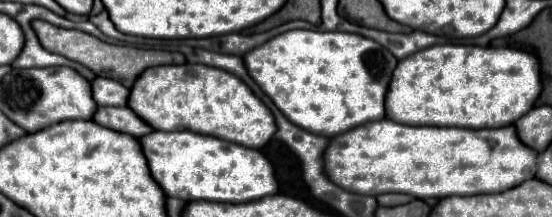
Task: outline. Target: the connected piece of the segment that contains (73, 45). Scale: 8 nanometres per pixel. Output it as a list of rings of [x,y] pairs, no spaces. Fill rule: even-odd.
[[[40,19],[32,21],[32,29],[36,31],[42,47],[48,49],[50,53],[58,53],[58,55],[64,55],[64,57],[68,57],[72,61],[78,61],[78,63],[86,65],[88,69],[92,69],[96,75],[108,77],[108,79],[116,79],[128,89],[134,85],[134,81],[140,77],[140,73],[146,71],[148,67],[170,65],[170,63],[186,63],[186,57],[182,53],[136,49],[136,47],[130,47],[130,45],[110,45],[110,43],[104,43],[104,41],[84,33],[84,31],[62,29],[62,27],[56,27],[56,25],[40,21]],[[118,73],[122,73],[122,75],[118,75]]]

